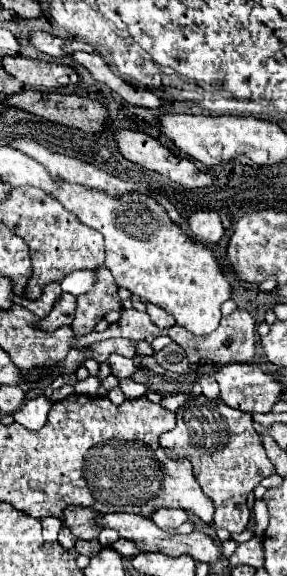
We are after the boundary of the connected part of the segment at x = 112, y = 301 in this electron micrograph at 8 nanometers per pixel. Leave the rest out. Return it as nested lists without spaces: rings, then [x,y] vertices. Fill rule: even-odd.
[[[105,265],[97,267],[97,283],[95,287],[77,297],[77,311],[73,319],[75,335],[84,335],[91,331],[107,311],[123,309],[121,299],[117,297],[117,283]]]

